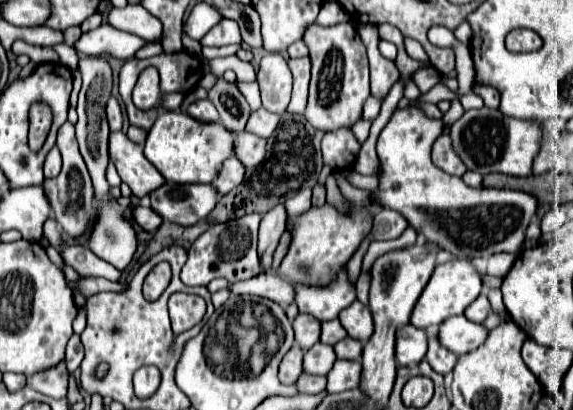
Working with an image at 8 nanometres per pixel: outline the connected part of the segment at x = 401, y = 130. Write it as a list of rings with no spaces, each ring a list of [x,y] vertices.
[[[422,108],[396,110],[376,142],[382,174],[380,188],[372,196],[380,206],[400,212],[428,242],[440,244],[442,250],[458,258],[488,258],[496,252],[518,254],[530,218],[536,212],[534,196],[520,190],[474,190],[462,178],[438,170],[432,164],[430,152],[442,130],[442,120],[428,118]]]

